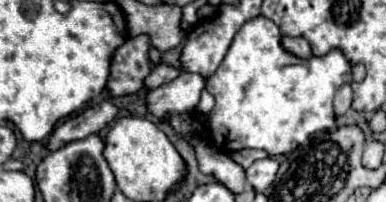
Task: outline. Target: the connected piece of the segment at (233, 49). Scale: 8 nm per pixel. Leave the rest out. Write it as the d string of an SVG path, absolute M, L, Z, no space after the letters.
M254 17L236 33L218 71L206 81L214 95L206 141L222 153L264 149L282 155L302 145L314 131L334 129L332 99L342 83L352 81L352 69L340 51L324 57L298 59L282 49L280 29L266 17Z

